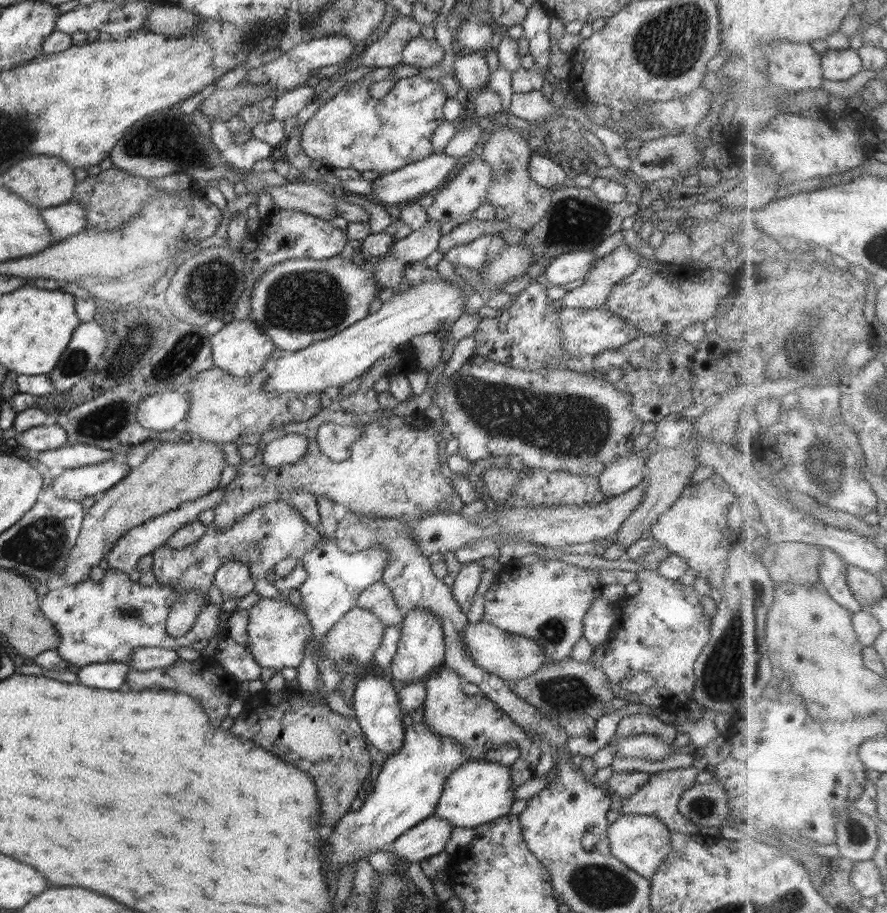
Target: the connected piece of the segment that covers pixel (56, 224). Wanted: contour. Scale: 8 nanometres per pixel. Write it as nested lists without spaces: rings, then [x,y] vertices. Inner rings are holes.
[[[78,201],[43,208],[41,215],[53,234],[54,243],[84,231],[87,223],[84,207]]]

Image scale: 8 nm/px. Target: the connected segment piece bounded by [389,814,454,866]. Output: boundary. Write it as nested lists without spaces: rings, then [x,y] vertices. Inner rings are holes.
[[[432,814],[399,836],[389,850],[410,866],[443,852],[453,829],[448,821]]]

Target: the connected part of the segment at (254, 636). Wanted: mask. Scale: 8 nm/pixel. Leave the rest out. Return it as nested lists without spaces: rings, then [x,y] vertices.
[[[261,597],[252,608],[248,609],[247,649],[254,656],[254,661],[260,668],[297,668],[302,663],[303,650],[306,640],[312,636],[312,625],[302,609],[292,603]]]

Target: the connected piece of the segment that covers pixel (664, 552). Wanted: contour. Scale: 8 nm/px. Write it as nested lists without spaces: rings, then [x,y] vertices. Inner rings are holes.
[[[649,535],[632,543],[626,551],[626,558],[640,564],[643,569],[657,570],[663,560],[666,560],[671,552],[656,539]]]

